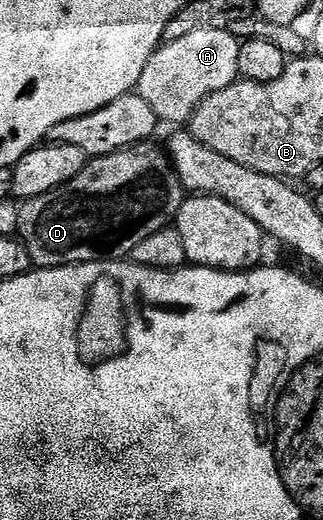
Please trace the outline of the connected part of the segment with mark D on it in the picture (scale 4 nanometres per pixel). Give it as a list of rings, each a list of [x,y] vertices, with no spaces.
[[[147,141],[126,147],[116,153],[91,158],[83,171],[76,173],[72,181],[44,193],[40,197],[25,200],[19,206],[17,238],[28,249],[31,264],[35,268],[71,267],[77,263],[109,263],[122,261],[132,249],[140,245],[152,233],[171,226],[177,220],[184,202],[184,188],[170,163],[170,156],[157,147],[157,142]]]

